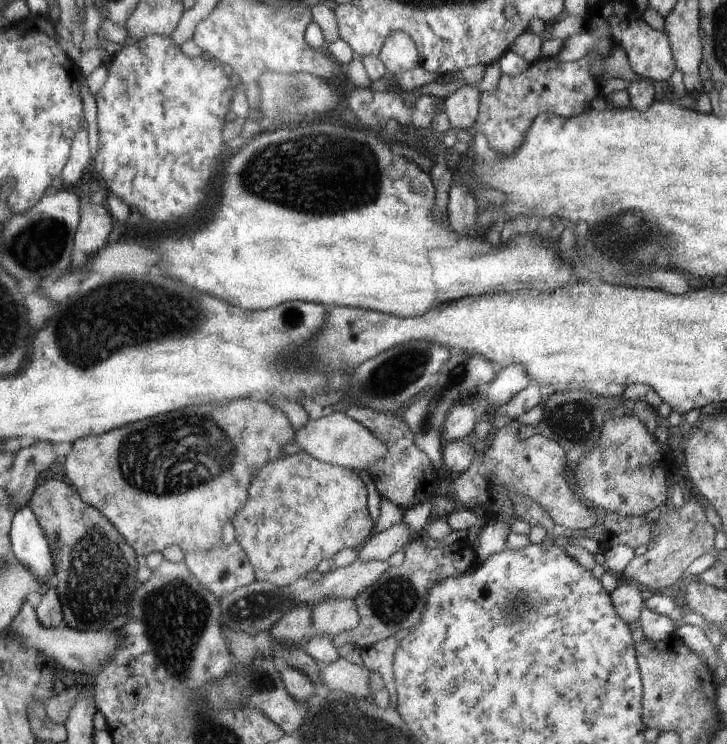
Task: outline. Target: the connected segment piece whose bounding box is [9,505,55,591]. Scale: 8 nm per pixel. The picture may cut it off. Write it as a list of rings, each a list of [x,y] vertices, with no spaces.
[[[27,505],[18,509],[11,523],[10,541],[18,561],[44,581],[42,591],[54,583],[55,569],[50,544]]]

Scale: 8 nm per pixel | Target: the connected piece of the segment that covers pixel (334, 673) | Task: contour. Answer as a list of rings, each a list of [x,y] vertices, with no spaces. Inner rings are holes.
[[[344,658],[334,660],[328,665],[320,665],[319,672],[325,690],[341,691],[363,699],[372,697],[374,694],[368,685],[370,671],[351,664]]]

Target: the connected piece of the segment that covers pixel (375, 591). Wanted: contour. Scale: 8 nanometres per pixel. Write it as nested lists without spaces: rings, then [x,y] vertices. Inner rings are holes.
[[[419,537],[413,538],[403,549],[406,555],[404,563],[400,566],[389,567],[386,572],[379,576],[375,584],[370,585],[355,599],[359,615],[358,625],[353,630],[340,632],[333,638],[334,645],[337,648],[347,643],[359,647],[361,650],[372,648],[378,642],[394,637],[400,630],[412,629],[416,622],[420,621],[422,612],[424,612],[428,590],[444,578],[458,577],[462,573],[471,571],[478,563],[476,550],[466,541],[457,541],[454,544],[436,548],[429,548],[424,541],[425,539]]]

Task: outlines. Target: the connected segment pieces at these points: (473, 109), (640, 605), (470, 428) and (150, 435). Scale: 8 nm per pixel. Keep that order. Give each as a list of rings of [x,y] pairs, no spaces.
[[[465,85],[444,99],[443,110],[455,131],[475,127],[479,114],[479,90]]]
[[[633,582],[632,584],[620,584],[614,592],[610,593],[615,612],[630,627],[638,625],[639,617],[645,606],[641,592],[642,587]]]
[[[467,399],[460,400],[447,415],[442,443],[446,444],[457,439],[468,438],[474,432],[479,419],[477,407],[468,403]]]
[[[256,398],[233,399],[222,406],[215,404],[193,405],[188,409],[181,409],[167,414],[160,414],[156,418],[143,419],[142,422],[128,424],[118,429],[100,435],[89,435],[77,439],[72,446],[72,452],[64,460],[66,476],[71,485],[76,488],[80,499],[89,506],[96,508],[110,523],[120,532],[126,543],[136,552],[140,560],[143,560],[150,552],[162,552],[164,548],[176,545],[182,549],[184,555],[195,551],[210,551],[212,545],[222,541],[223,525],[227,520],[233,520],[234,516],[241,512],[248,502],[247,491],[254,474],[262,465],[282,456],[282,445],[292,442],[295,430],[281,409],[260,401]]]

